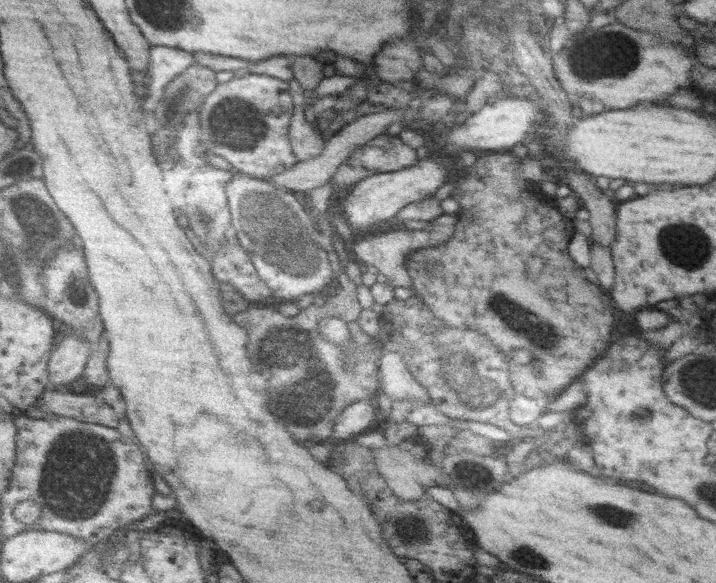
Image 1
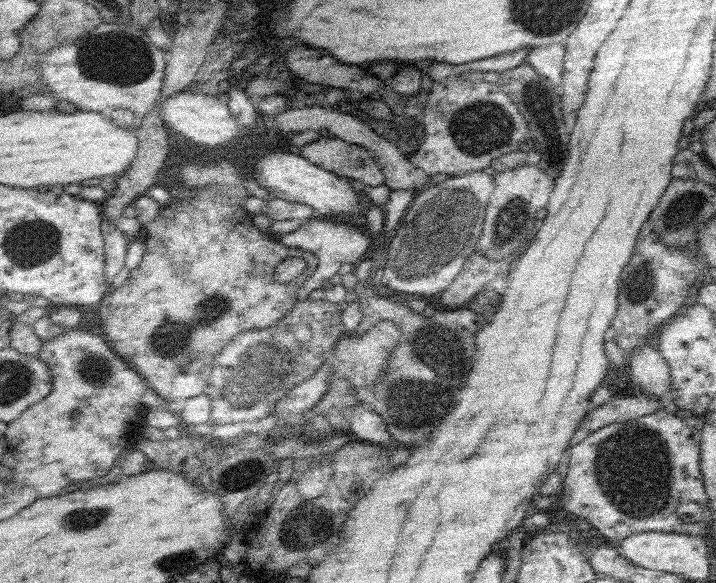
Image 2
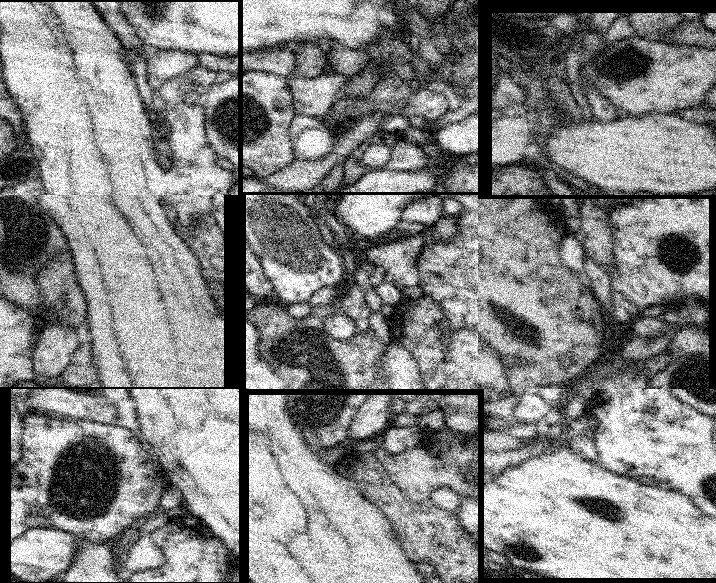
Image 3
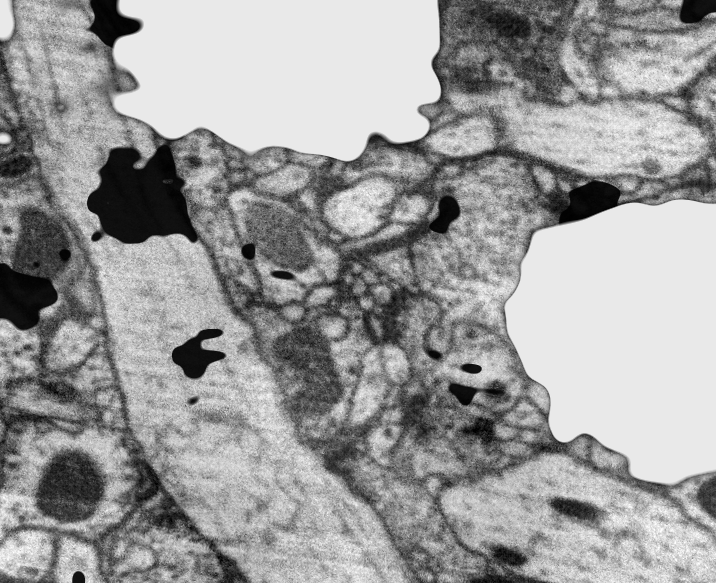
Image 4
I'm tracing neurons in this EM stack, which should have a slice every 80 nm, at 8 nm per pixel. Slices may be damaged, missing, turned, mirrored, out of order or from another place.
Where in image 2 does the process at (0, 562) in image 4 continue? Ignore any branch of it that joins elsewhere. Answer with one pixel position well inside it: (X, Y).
(683, 555)

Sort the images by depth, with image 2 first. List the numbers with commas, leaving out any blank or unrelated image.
2, 1, 3, 4

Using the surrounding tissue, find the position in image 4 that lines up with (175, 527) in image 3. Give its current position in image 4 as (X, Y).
(165, 528)

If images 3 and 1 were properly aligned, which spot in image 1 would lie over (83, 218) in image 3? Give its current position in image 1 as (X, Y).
(98, 220)

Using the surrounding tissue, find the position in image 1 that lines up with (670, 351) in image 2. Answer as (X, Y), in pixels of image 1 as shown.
(45, 351)

